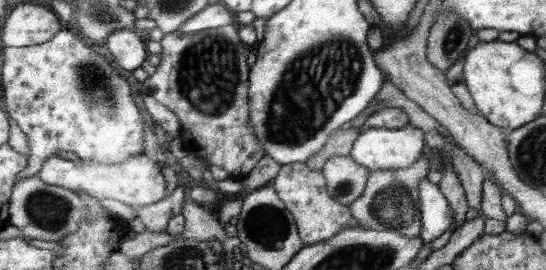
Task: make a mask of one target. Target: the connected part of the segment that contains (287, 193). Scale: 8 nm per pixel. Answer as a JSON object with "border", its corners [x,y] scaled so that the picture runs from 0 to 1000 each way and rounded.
{"border":[[[531,604],[531,611],[513,619],[513,633],[498,663],[495,693],[502,700],[509,744],[524,767],[524,781],[538,811],[542,848],[546,848],[546,885],[557,915],[590,900],[590,893],[612,878],[626,848],[652,841],[652,819],[637,789],[637,752],[623,752],[623,744],[612,744],[604,730],[590,633],[568,633],[553,604]]]}

